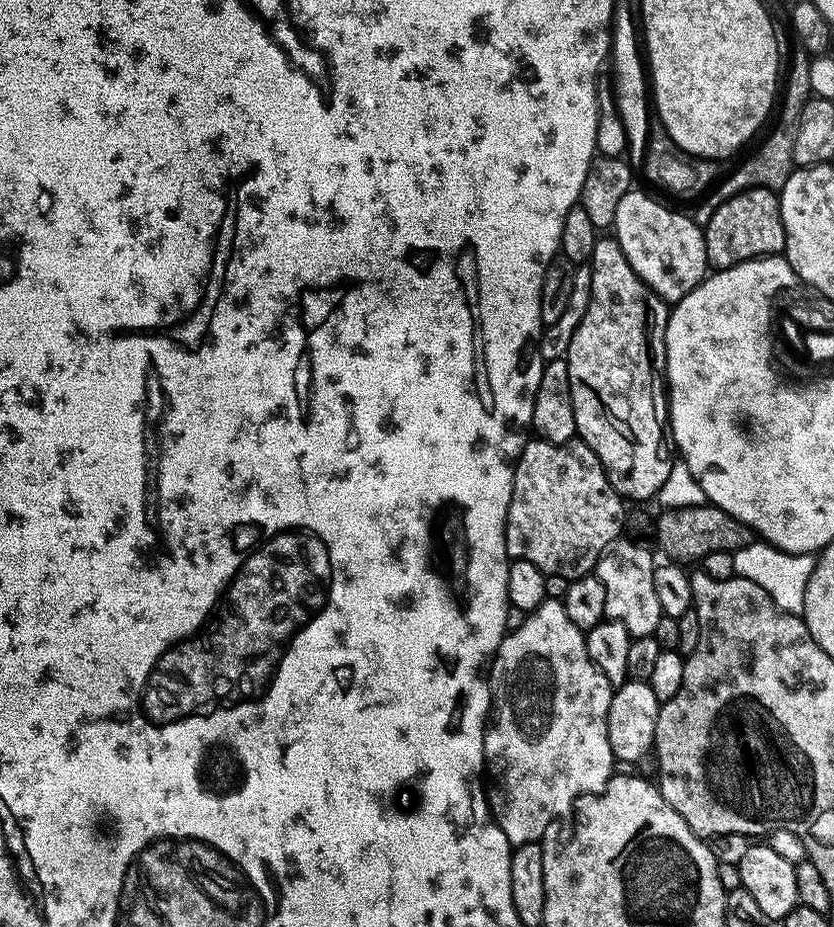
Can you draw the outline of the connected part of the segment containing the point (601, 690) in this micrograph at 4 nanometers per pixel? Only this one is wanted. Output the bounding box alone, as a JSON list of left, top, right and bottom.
[484,598,614,846]

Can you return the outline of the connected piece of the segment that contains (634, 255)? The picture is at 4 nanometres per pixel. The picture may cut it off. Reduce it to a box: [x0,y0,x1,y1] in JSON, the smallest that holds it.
[614,190,710,302]

